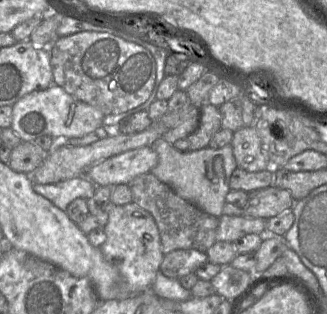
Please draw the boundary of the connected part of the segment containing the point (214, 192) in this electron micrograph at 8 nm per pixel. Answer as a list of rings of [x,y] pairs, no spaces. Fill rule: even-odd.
[[[163,138],[152,146],[158,154],[158,163],[150,171],[157,179],[169,186],[179,197],[203,212],[219,218],[223,215],[225,197],[230,191],[229,180],[237,164],[231,144],[219,149],[209,146],[192,152],[180,152]]]

